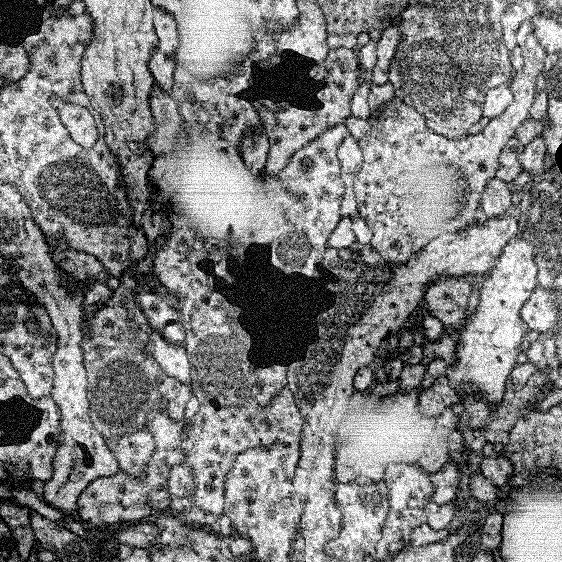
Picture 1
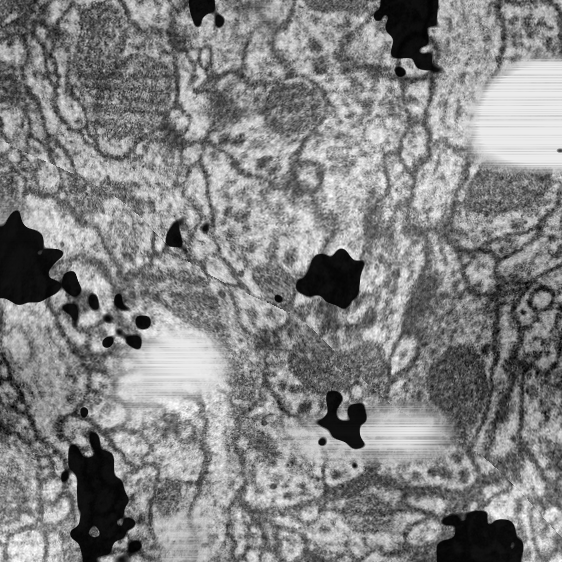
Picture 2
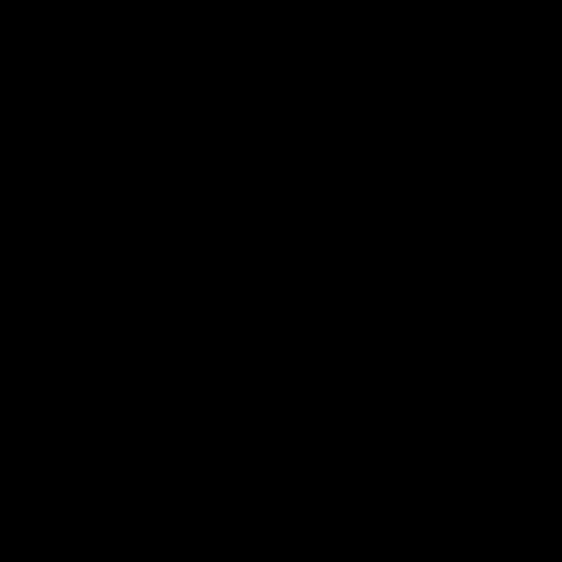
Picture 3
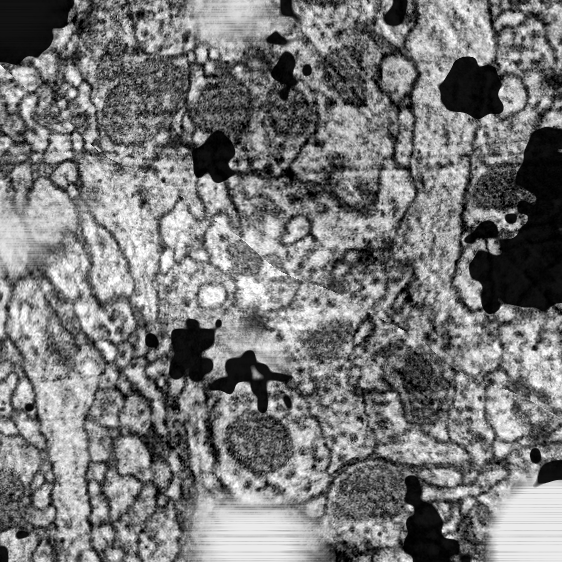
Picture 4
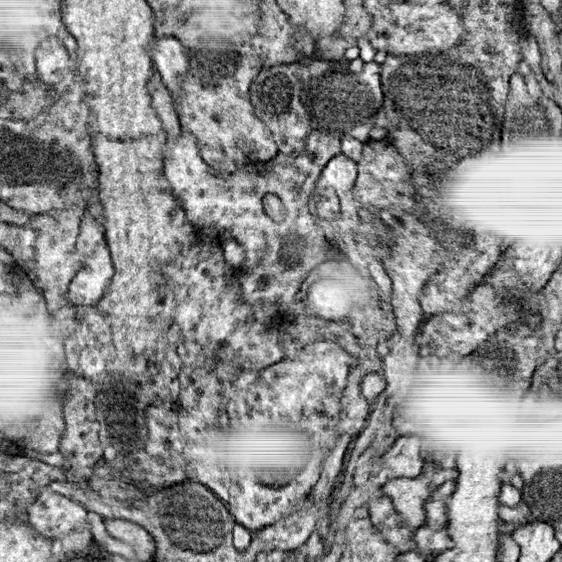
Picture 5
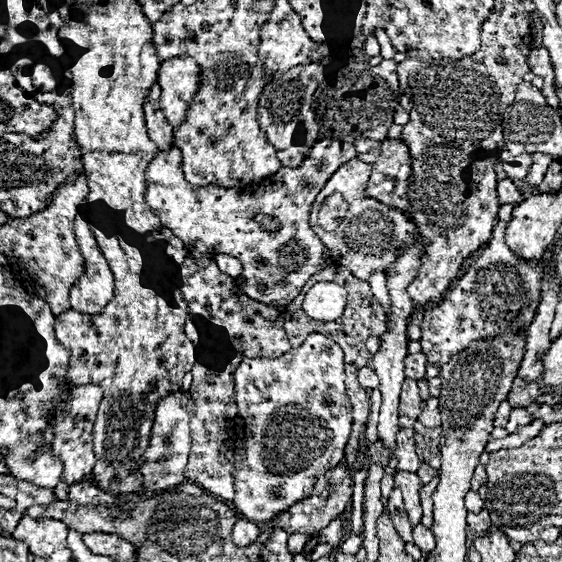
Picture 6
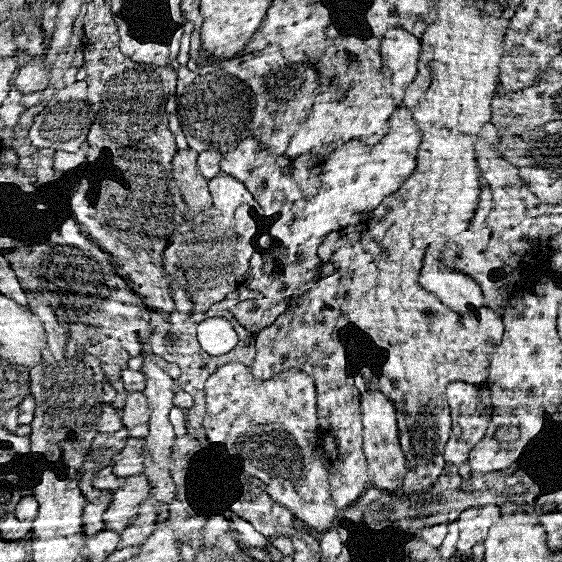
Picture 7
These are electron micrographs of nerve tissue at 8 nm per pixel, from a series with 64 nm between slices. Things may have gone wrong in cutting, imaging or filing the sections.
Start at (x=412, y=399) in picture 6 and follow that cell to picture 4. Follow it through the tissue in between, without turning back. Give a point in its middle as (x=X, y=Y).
(x=135, y=417)

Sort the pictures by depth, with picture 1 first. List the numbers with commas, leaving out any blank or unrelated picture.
1, 2, 4, 5, 6, 7

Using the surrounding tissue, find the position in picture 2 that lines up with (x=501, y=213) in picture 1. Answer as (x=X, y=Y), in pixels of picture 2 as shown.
(x=42, y=196)

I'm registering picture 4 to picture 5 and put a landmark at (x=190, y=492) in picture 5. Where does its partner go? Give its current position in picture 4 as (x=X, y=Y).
(x=372, y=465)

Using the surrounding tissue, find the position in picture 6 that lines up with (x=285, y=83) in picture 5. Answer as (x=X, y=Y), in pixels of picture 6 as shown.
(x=298, y=88)

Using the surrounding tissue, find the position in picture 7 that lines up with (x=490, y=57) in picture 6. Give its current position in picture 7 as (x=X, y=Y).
(x=111, y=58)

